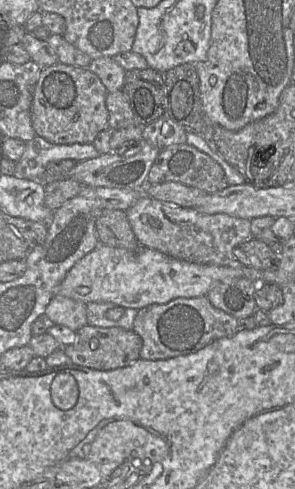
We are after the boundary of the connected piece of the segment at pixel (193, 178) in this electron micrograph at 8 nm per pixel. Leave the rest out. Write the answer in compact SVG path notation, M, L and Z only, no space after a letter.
M186 143L160 150L147 176L147 185L170 181L206 193L220 191L226 186L222 167L210 156Z

